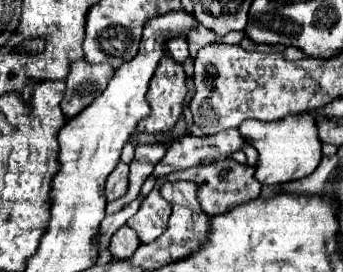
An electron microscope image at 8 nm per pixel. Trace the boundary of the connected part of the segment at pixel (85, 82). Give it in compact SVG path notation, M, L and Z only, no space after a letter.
M78 59L70 65L70 73L66 77L66 93L60 103L66 117L76 117L82 109L86 109L94 97L98 97L112 77L114 69L110 65L90 65L84 59Z

